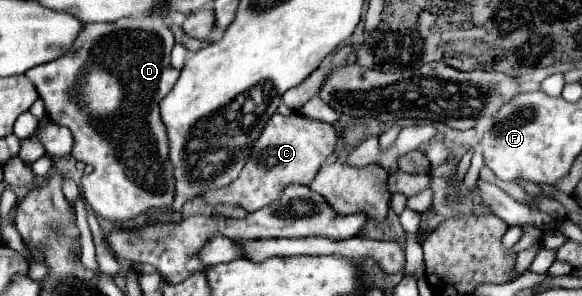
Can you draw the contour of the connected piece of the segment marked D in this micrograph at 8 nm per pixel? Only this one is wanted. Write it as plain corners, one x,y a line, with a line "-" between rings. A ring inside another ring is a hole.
162,16
120,18
110,24
86,24
64,56
26,72
30,82
36,86
38,96
44,100
46,114
52,122
72,130
72,156
94,166
92,174
82,176
82,196
86,204
106,220
126,222
142,212
168,208
174,200
172,162
168,158
166,130
160,122
158,108
158,102
172,90
180,76
180,70
170,66
172,46
174,34
-
96,46
100,46
100,64
94,60

